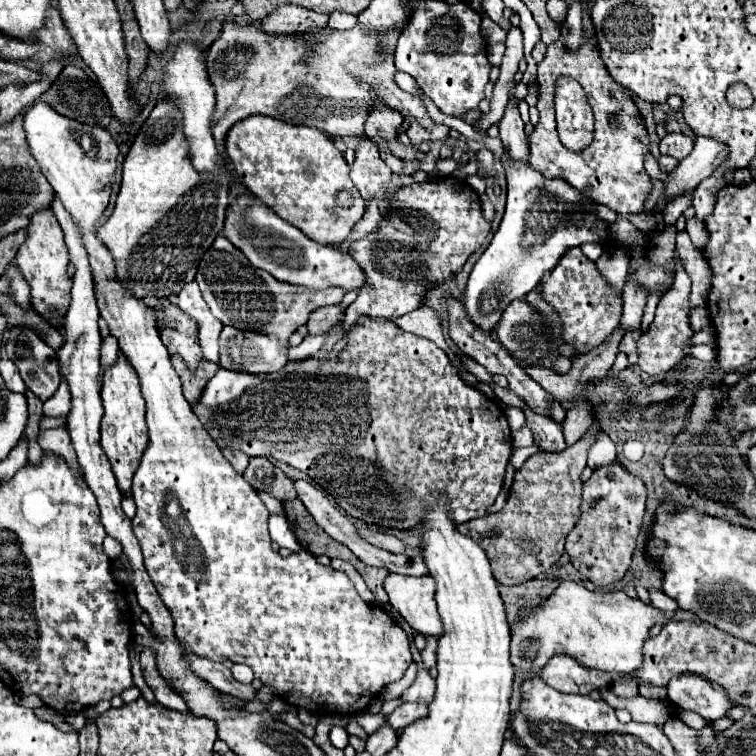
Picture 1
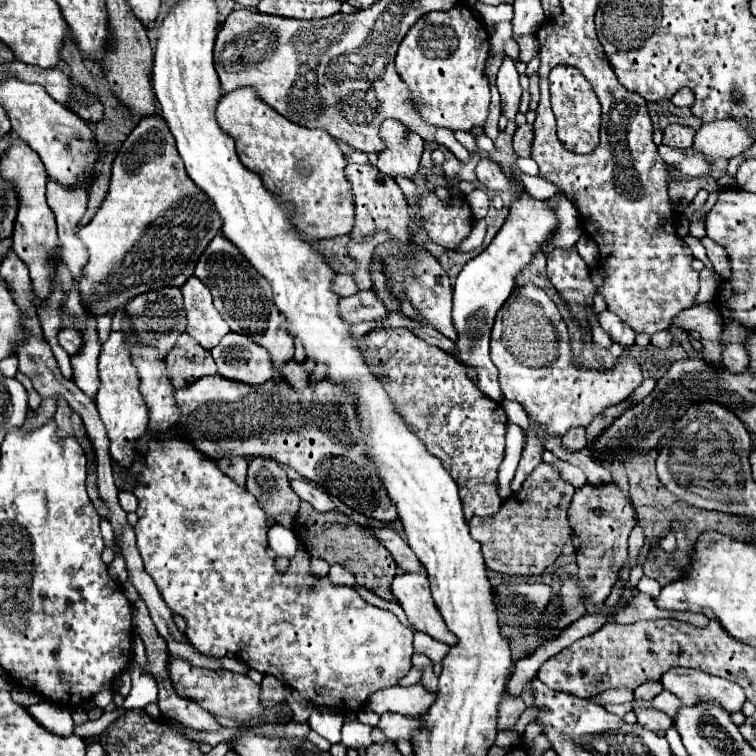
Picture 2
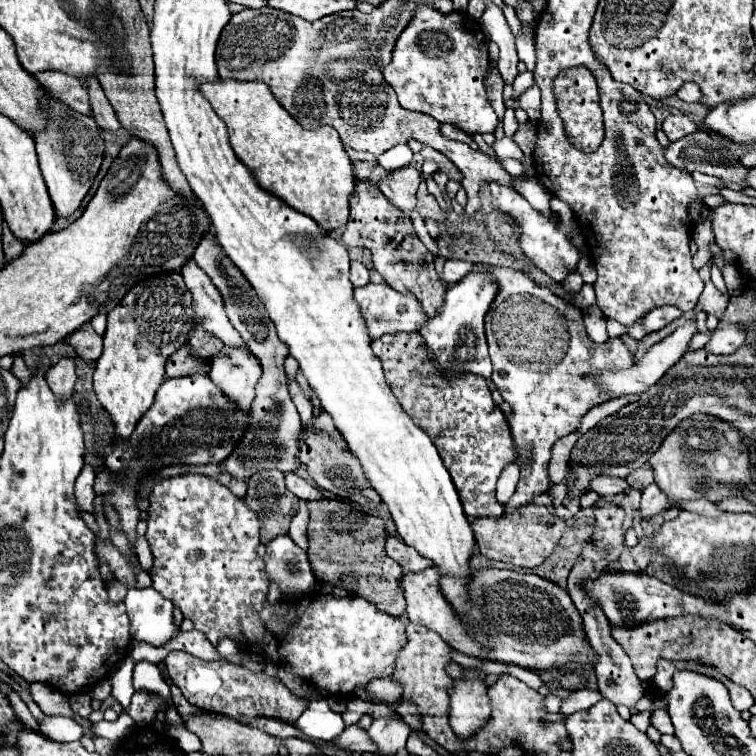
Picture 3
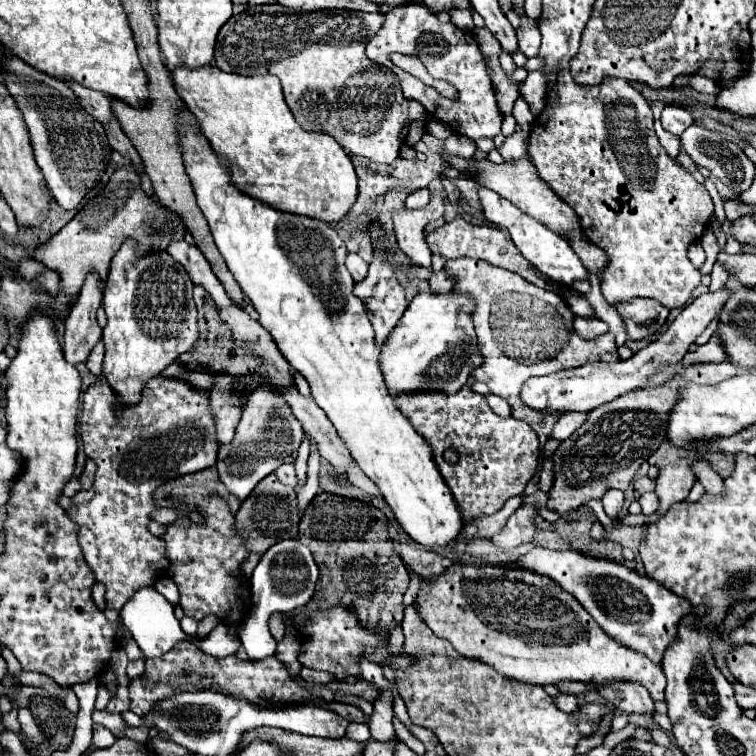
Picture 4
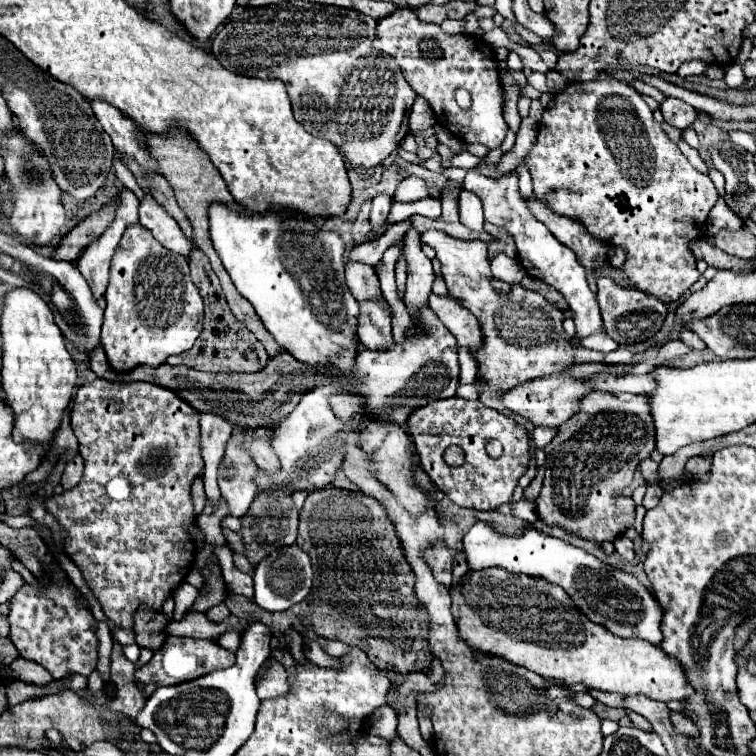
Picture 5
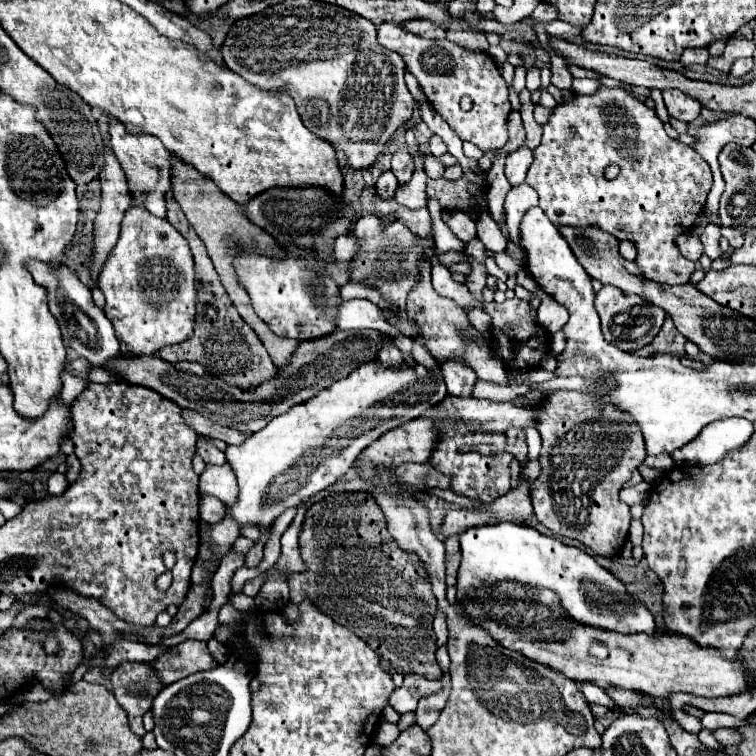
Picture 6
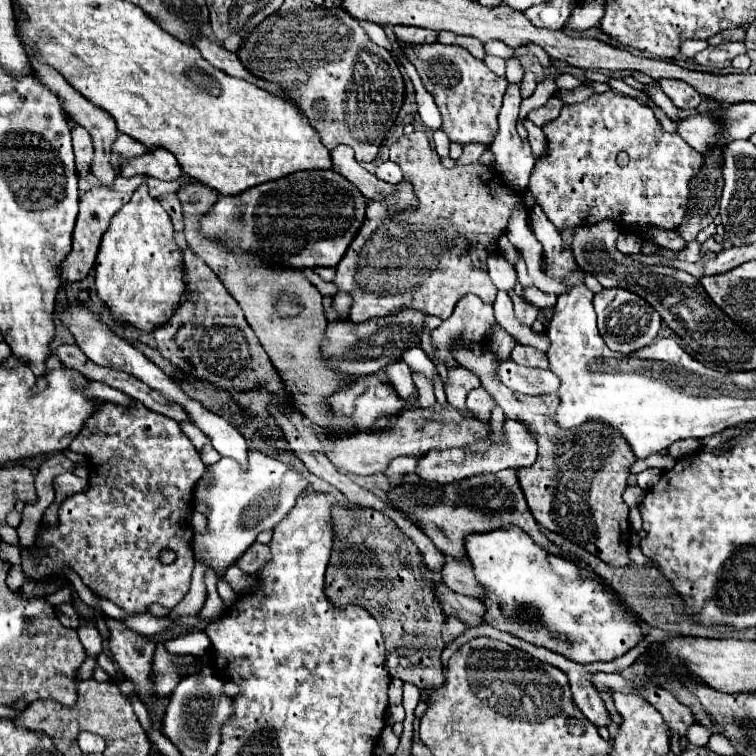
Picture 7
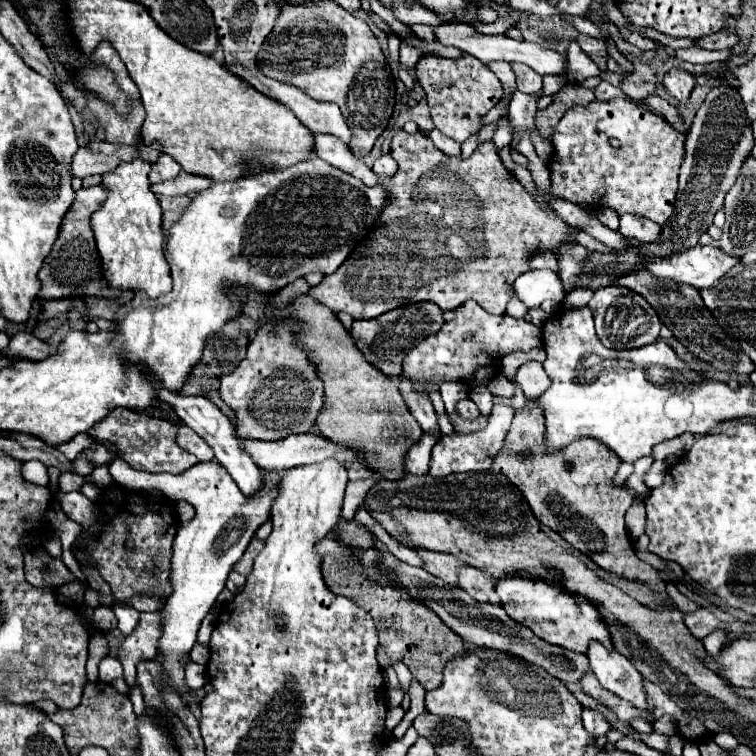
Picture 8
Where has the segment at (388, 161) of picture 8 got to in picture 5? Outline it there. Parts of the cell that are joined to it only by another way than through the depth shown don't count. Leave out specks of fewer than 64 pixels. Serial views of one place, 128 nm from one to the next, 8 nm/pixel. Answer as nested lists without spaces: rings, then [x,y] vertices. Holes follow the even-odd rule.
[[[382,192],[382,194],[378,194],[378,196],[372,200],[370,222],[372,222],[372,226],[374,226],[374,228],[378,228],[378,226],[386,220],[390,206],[392,206],[392,196],[388,196],[388,194],[384,194],[384,192]]]

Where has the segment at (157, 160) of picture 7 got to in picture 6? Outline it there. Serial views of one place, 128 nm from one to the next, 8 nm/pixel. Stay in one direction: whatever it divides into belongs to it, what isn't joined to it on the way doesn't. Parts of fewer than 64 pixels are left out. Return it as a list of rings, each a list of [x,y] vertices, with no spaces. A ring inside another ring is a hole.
[[[110,118],[110,144],[112,150],[126,174],[128,188],[132,190],[132,196],[136,202],[142,202],[148,212],[154,216],[166,218],[166,202],[164,202],[164,192],[170,188],[170,174],[172,174],[172,156],[164,148],[164,144],[150,136],[150,134],[130,134],[124,130],[120,122]]]

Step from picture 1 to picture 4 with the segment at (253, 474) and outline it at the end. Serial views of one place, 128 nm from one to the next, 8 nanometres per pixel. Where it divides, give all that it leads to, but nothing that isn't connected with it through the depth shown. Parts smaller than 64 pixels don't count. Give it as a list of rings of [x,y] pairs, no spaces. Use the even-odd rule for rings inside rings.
[[[268,474],[258,484],[258,488],[248,496],[248,500],[242,502],[236,514],[236,532],[244,538],[244,546],[248,548],[248,552],[264,554],[276,542],[284,538],[296,538],[298,522],[300,522],[300,510],[298,510],[294,488],[284,486],[274,474]],[[256,528],[260,532],[254,532]]]

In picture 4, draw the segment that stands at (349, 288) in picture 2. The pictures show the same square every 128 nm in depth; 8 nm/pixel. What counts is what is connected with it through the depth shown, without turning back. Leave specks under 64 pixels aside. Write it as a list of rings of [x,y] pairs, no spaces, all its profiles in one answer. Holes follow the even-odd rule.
[[[348,254],[348,258],[346,258],[346,268],[348,268],[348,272],[352,274],[354,282],[360,282],[360,280],[364,280],[364,276],[366,276],[368,262],[362,260],[358,254]]]

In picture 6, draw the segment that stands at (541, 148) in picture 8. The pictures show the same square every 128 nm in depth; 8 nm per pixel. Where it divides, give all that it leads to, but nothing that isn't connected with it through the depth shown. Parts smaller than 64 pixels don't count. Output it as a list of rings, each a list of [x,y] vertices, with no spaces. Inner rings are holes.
[[[522,90],[522,92],[520,92],[520,102],[522,102],[520,114],[522,114],[523,126],[526,132],[526,142],[524,142],[524,144],[534,150],[541,142],[542,126],[536,124],[534,116],[532,116],[534,104],[532,104],[532,100],[530,100],[530,90]]]

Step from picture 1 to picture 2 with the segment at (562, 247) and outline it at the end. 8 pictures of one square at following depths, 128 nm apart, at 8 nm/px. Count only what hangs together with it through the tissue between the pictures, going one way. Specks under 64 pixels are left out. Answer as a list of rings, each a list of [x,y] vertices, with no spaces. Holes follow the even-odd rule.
[[[504,56],[504,62],[498,70],[496,86],[498,86],[500,98],[502,98],[502,112],[508,116],[508,120],[514,120],[514,116],[518,112],[522,88],[520,88],[520,82],[518,82],[516,62],[510,56]],[[526,194],[518,196],[512,202],[508,220],[504,222],[502,230],[496,234],[492,244],[480,252],[476,258],[472,258],[464,270],[458,274],[454,284],[454,308],[452,308],[452,322],[456,328],[456,342],[454,342],[454,358],[462,362],[464,366],[472,366],[478,374],[478,386],[484,394],[494,398],[496,402],[502,402],[504,396],[498,386],[498,372],[490,360],[490,330],[494,324],[494,316],[498,308],[506,302],[510,292],[514,290],[516,274],[530,262],[532,254],[540,250],[540,244],[548,240],[552,234],[552,228],[556,228],[556,216],[548,212],[540,202],[532,202],[526,198]]]

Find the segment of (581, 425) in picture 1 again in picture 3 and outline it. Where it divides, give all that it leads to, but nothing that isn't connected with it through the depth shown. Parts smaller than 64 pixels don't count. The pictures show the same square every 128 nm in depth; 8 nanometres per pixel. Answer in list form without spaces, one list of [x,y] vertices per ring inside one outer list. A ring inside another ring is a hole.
[[[568,434],[554,442],[550,464],[548,464],[550,484],[564,482],[564,478],[568,474],[568,452],[572,450],[572,444],[576,444],[576,440],[578,440],[578,434]]]

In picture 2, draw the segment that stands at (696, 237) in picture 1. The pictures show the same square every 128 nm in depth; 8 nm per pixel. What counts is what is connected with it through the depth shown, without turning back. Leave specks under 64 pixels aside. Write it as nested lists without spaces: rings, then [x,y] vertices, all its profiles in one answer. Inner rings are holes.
[[[708,236],[702,238],[702,244],[704,244],[704,248],[706,248],[706,254],[708,254],[710,262],[714,264],[714,270],[718,270],[718,274],[720,274],[722,278],[728,278],[728,274],[730,274],[730,260],[728,260],[724,248],[722,248],[720,244],[716,244],[716,242],[714,242],[712,238],[708,238]]]

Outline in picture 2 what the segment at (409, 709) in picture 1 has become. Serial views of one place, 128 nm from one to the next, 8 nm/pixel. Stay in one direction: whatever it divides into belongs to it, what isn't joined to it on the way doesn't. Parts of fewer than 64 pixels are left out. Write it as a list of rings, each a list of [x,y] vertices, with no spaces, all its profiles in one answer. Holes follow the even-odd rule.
[[[384,712],[380,716],[380,722],[376,726],[378,730],[384,732],[384,736],[392,742],[396,740],[410,740],[416,732],[418,732],[418,722],[408,718],[408,716],[402,716],[402,714],[394,714],[394,712]]]

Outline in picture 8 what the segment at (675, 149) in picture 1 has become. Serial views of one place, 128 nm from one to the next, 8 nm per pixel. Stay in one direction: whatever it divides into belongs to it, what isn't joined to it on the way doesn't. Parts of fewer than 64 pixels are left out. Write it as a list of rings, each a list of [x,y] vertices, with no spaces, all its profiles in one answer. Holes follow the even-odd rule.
[[[672,68],[670,72],[666,72],[664,76],[664,86],[666,90],[680,102],[686,102],[692,88],[696,84],[696,78],[692,72],[688,70],[682,70],[682,68]]]

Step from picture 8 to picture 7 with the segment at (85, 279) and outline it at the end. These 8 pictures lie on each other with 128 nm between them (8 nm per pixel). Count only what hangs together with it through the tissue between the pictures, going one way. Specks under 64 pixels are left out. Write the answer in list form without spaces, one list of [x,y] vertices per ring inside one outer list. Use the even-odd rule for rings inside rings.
[[[116,176],[112,186],[92,188],[80,198],[80,212],[78,212],[76,226],[74,226],[74,232],[72,232],[72,250],[66,254],[66,258],[60,264],[60,282],[62,284],[80,282],[90,274],[90,270],[94,268],[94,262],[96,262],[96,252],[98,252],[98,246],[100,246],[100,238],[102,238],[110,218],[114,216],[114,212],[118,208],[122,208],[130,200],[136,186],[140,186],[140,176],[134,176],[134,178]]]

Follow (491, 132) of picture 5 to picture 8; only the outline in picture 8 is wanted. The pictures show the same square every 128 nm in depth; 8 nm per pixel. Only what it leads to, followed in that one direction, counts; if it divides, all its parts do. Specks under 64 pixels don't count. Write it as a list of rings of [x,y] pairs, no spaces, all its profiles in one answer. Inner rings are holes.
[[[426,54],[418,60],[416,74],[426,92],[434,126],[458,142],[464,142],[470,134],[480,130],[482,116],[492,106],[496,106],[502,96],[502,84],[496,74],[470,54],[464,54],[454,60]]]

